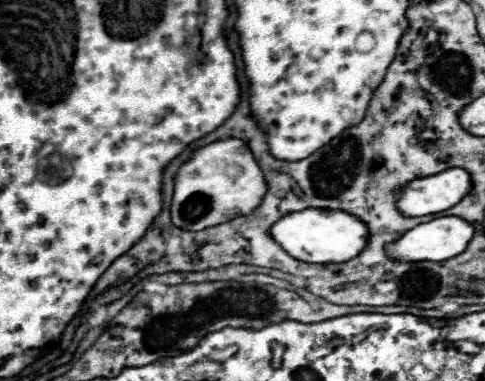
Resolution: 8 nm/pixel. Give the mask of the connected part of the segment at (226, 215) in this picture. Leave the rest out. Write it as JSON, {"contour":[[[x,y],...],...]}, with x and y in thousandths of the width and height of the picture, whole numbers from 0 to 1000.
{"contour":[[[489,362],[443,367],[406,388],[361,457],[353,583],[377,604],[423,604],[480,577],[493,562],[513,562],[538,535],[546,504],[551,483],[542,472],[542,451],[513,383]]]}

